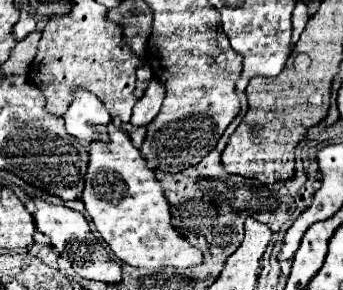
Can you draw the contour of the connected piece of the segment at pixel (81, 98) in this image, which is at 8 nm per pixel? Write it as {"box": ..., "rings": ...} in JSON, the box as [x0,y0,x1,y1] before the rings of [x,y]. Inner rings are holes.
{"box":[64,88,112,142],"rings":[[[80,88],[72,90],[72,102],[64,114],[68,134],[84,142],[92,142],[92,140],[108,142],[106,124],[110,122],[110,118],[112,116],[108,114],[106,106],[88,90],[80,90]],[[88,124],[94,124],[96,128],[90,128]]]}

